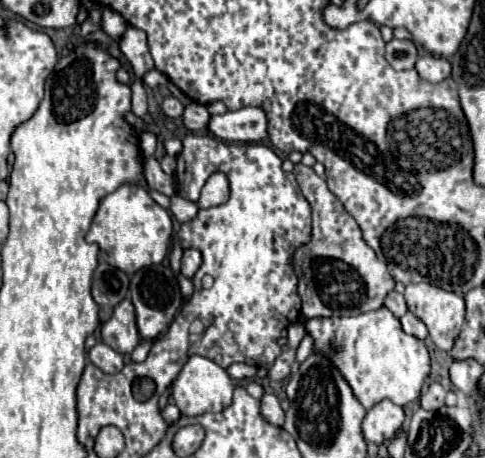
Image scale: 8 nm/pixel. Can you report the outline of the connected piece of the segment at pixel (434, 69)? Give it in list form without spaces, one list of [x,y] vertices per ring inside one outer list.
[[[435,55],[421,57],[417,61],[415,69],[423,79],[427,79],[431,83],[439,83],[439,81],[443,81],[443,79],[447,79],[451,75],[451,63],[447,59],[443,59],[443,57],[435,57]]]

